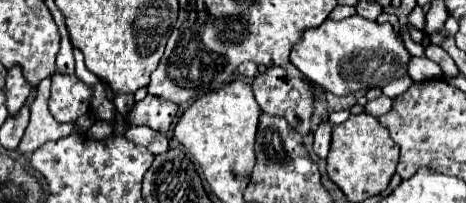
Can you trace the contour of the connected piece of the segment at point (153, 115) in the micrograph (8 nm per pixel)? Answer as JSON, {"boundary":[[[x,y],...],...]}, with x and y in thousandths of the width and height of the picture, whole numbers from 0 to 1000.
{"boundary":[[[315,463],[277,542],[273,601],[277,621],[324,621],[328,640],[363,650],[380,562],[384,522],[376,502],[358,502],[354,483],[328,483],[328,463]]]}

